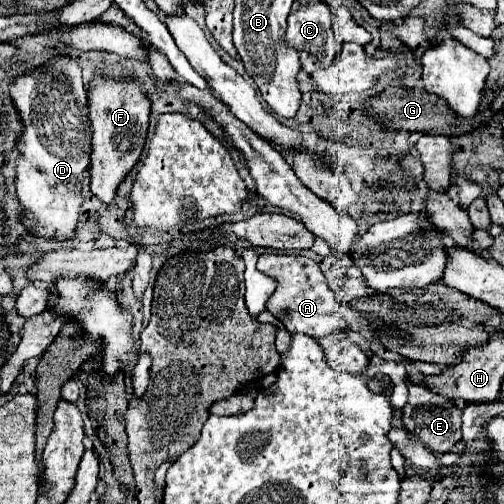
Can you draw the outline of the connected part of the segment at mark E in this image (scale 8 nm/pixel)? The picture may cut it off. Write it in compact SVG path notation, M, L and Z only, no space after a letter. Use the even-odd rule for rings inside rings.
M409 379L405 383L409 389L409 399L407 399L405 407L401 409L403 411L403 427L407 431L411 431L411 435L415 439L425 443L431 451L449 453L461 441L461 409L453 401L445 399L443 395L437 395L431 389L427 389L425 385L417 385Z

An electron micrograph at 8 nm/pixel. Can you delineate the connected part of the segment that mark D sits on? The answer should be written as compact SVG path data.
M55 55L49 63L37 67L31 73L15 75L9 79L9 97L17 107L17 115L25 125L25 131L17 139L17 173L15 173L15 189L17 201L21 205L19 221L27 227L27 231L35 237L47 239L73 239L77 221L83 205L83 181L85 171L91 163L91 123L89 123L89 103L87 91L81 77L81 67L77 57L73 55Z

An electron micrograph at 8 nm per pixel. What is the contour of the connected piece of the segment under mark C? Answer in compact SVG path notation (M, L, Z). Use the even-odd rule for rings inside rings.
M311 3L309 7L297 7L289 19L287 19L287 35L285 35L289 47L299 51L301 57L301 69L311 75L319 69L327 69L331 67L331 63L335 61L335 55L339 53L339 39L335 39L333 33L333 19L331 19L331 11L325 3Z

